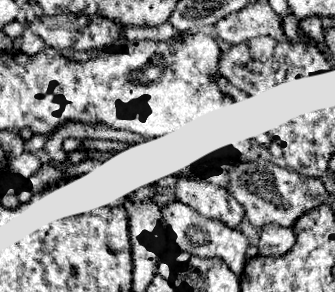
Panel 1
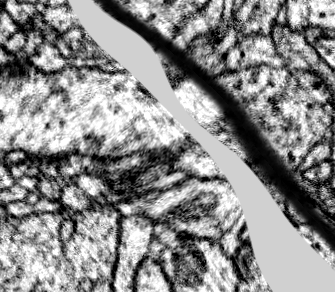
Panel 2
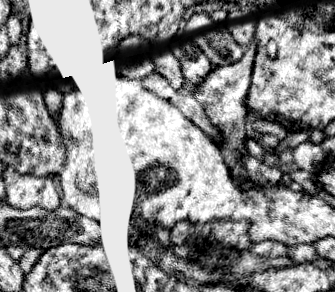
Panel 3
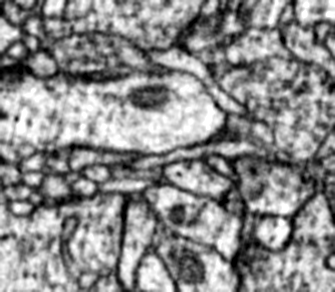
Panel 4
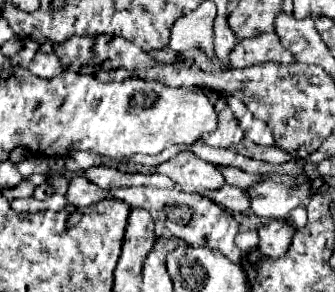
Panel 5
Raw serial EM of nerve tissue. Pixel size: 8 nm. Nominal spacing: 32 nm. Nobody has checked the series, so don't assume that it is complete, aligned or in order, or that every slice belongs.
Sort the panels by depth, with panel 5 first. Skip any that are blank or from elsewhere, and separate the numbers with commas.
5, 2, 4, 1, 3

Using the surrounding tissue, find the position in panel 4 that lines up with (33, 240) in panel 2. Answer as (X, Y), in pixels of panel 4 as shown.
(33, 239)

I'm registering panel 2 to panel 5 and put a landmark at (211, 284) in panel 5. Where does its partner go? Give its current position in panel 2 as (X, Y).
(209, 279)

